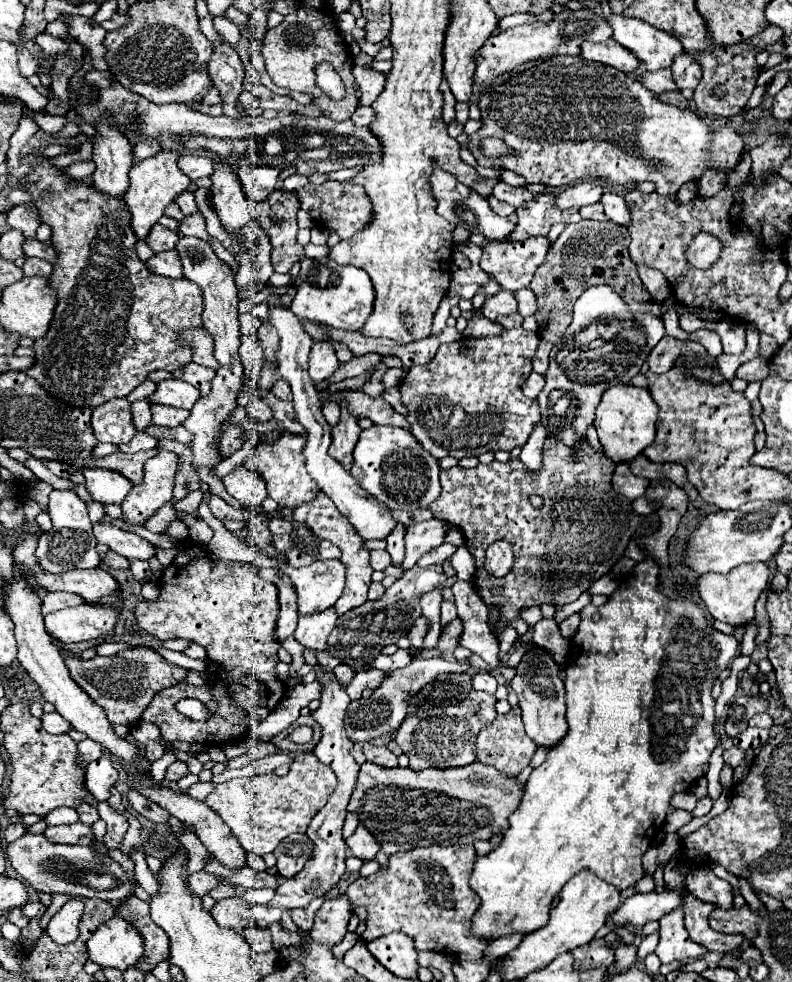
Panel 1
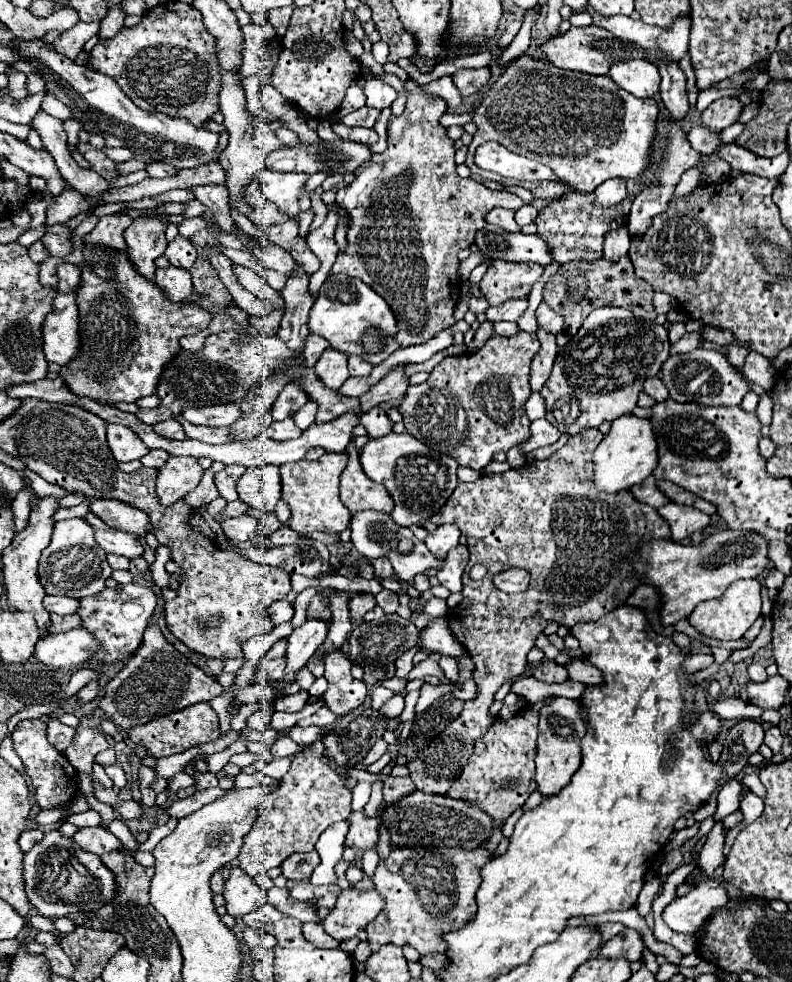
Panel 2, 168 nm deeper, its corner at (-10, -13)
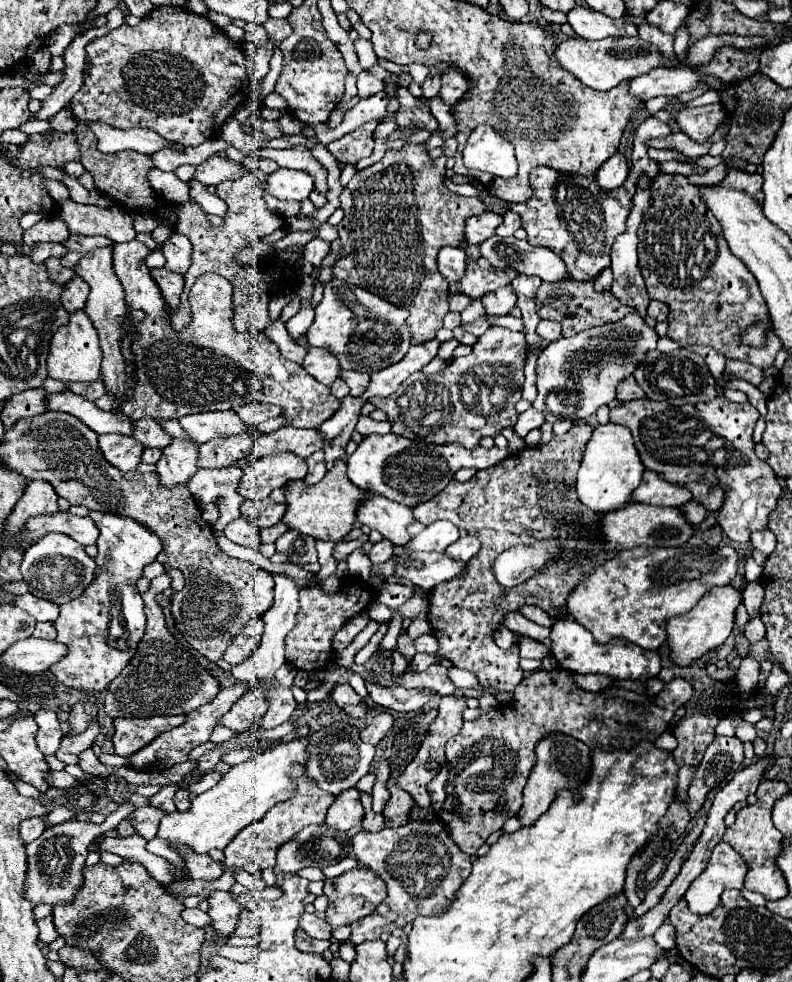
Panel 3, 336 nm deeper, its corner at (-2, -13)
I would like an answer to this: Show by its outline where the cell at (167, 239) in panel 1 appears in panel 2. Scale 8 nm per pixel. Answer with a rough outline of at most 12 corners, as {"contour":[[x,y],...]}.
{"contour":[[178,235],[164,257],[174,267],[190,269],[198,253],[190,239]]}

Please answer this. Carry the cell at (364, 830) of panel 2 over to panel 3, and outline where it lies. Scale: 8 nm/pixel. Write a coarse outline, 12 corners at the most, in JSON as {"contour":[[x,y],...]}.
{"contour":[[356,789],[338,793],[328,807],[326,825],[352,831],[364,819]]}

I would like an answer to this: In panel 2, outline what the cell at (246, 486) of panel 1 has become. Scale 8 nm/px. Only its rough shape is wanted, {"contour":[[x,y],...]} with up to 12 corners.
{"contour":[[276,465],[248,467],[238,495],[250,509],[272,513],[280,501]]}

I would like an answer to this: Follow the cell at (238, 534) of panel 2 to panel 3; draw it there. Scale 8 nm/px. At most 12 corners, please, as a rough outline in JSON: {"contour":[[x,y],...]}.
{"contour":[[244,517],[224,529],[232,543],[258,549],[260,531]]}

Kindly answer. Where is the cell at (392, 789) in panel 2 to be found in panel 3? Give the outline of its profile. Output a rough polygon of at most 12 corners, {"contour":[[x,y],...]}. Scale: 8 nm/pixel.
{"contour":[[388,781],[390,799],[382,811],[386,827],[410,821],[412,797]]}

